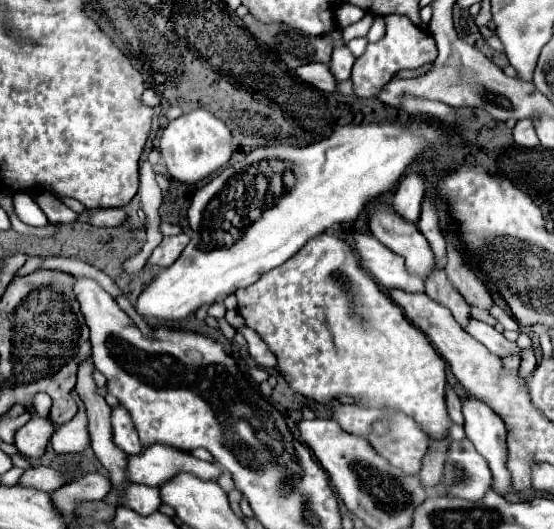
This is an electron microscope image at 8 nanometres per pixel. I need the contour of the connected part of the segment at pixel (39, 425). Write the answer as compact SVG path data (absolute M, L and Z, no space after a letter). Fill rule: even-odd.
M32 417L22 429L16 431L16 449L24 457L40 457L54 433L54 425L48 419Z

